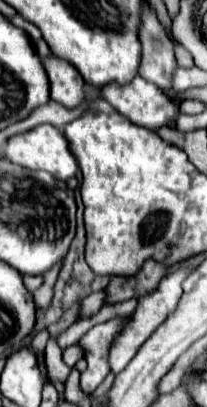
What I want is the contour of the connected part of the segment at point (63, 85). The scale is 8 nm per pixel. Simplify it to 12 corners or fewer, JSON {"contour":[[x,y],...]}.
{"contour":[[44,59],[50,99],[78,107],[86,81],[66,61]]}

